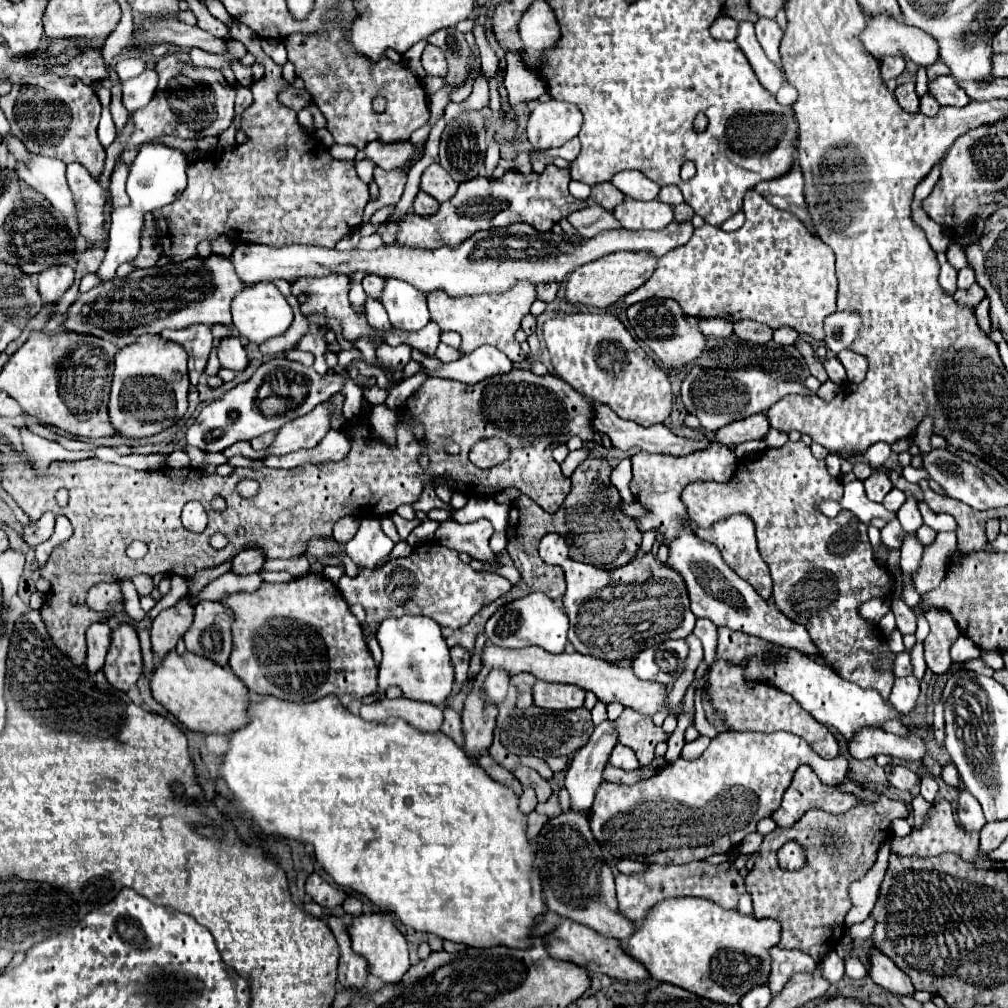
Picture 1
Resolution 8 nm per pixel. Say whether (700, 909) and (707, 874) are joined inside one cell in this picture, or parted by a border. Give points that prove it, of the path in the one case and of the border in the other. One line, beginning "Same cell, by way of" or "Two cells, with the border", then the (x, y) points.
Two cells, with the border (636, 925), (642, 924), (642, 921), (647, 917), (650, 907), (669, 898), (699, 897), (713, 901), (724, 909), (737, 909)

